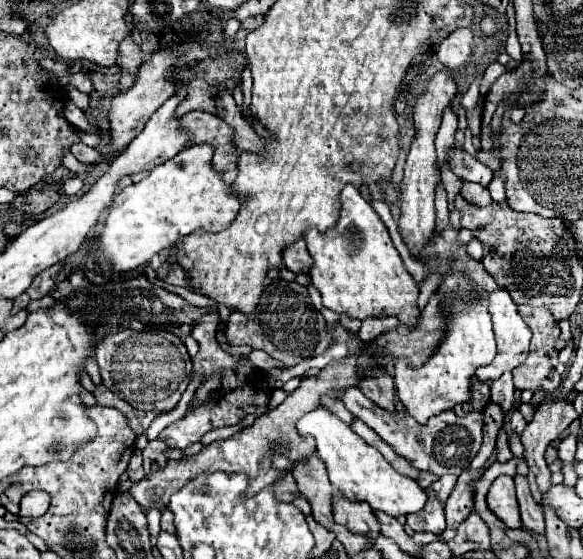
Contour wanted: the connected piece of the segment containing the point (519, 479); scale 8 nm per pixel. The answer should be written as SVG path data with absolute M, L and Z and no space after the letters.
M515 476L515 484L517 484L517 500L519 500L519 510L521 510L521 520L523 526L531 532L537 534L545 534L545 520L543 520L543 510L541 506L533 500L531 492L529 492L529 484L523 476Z

